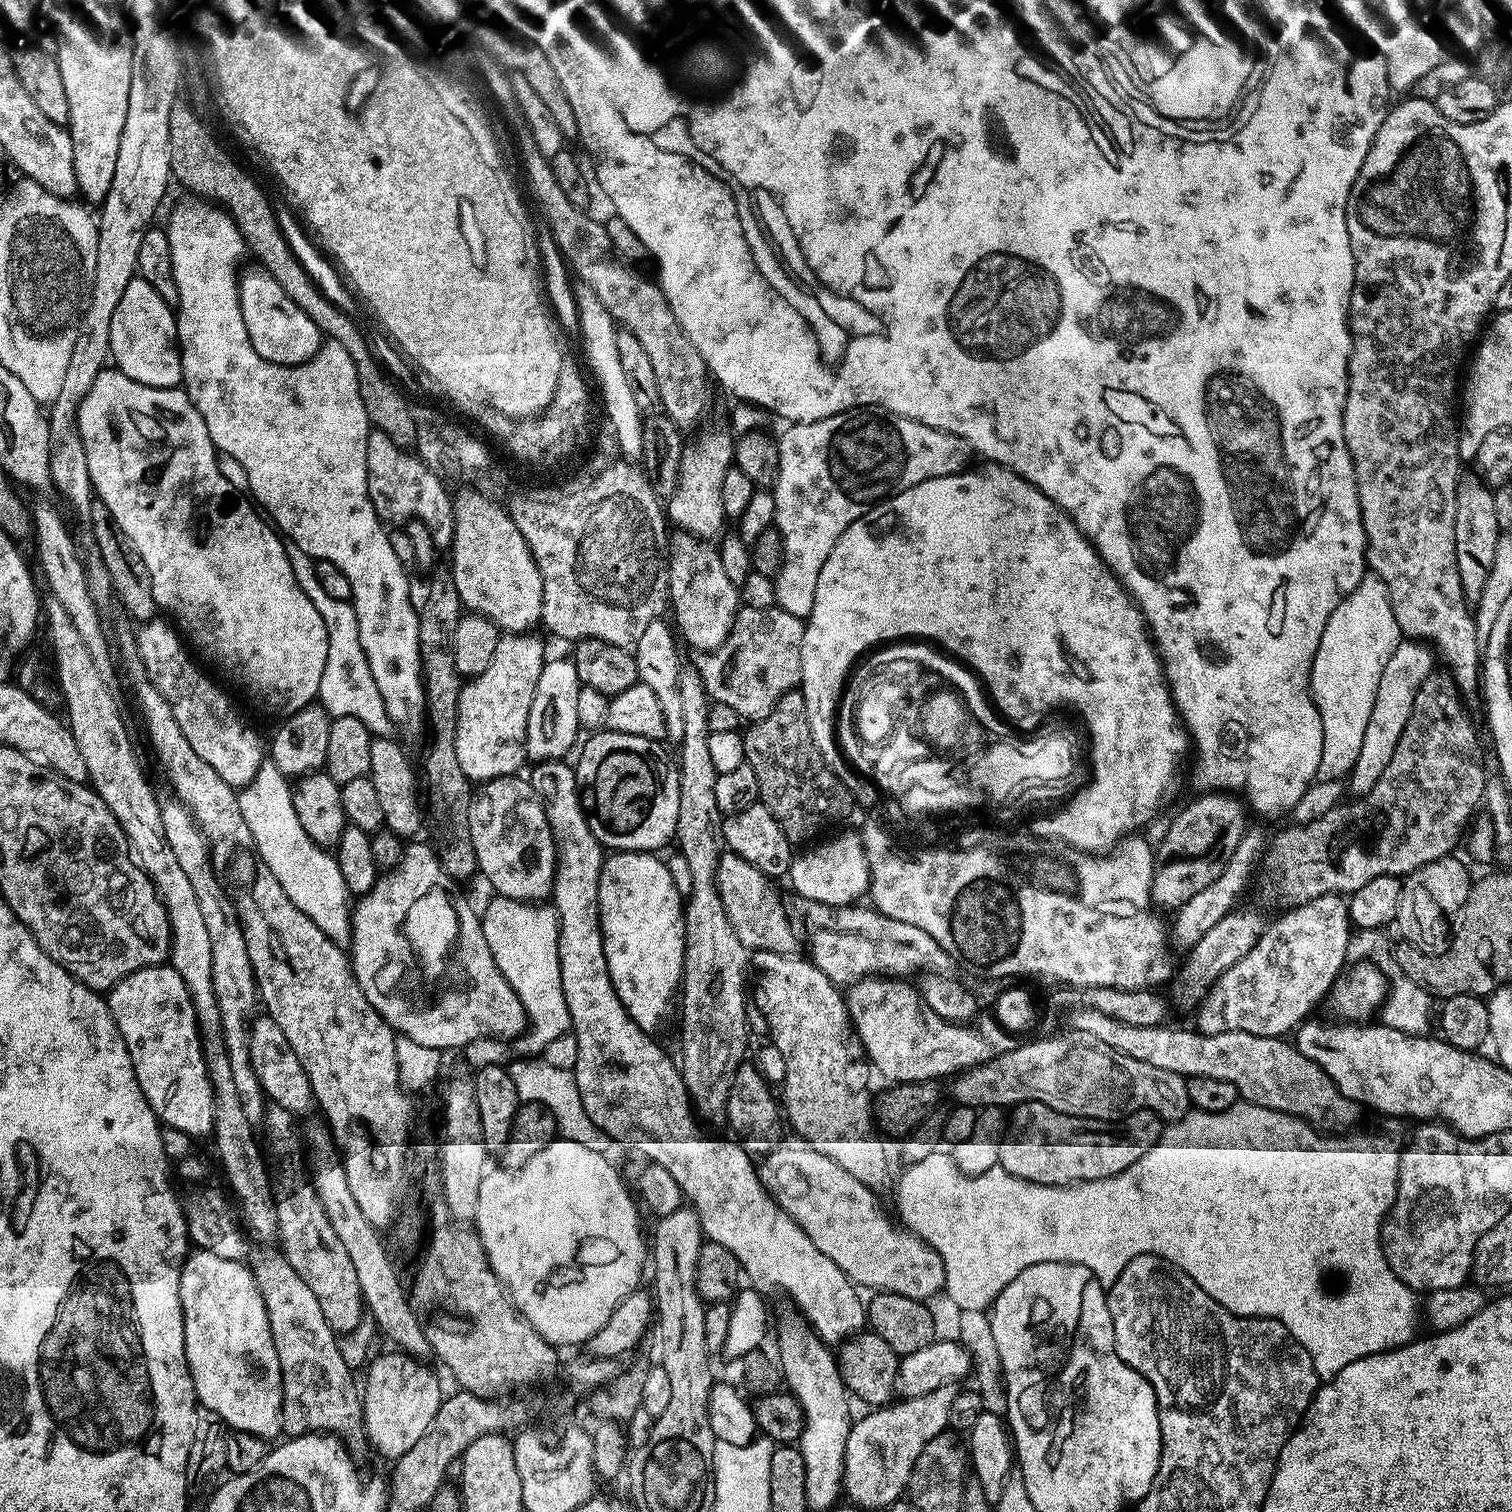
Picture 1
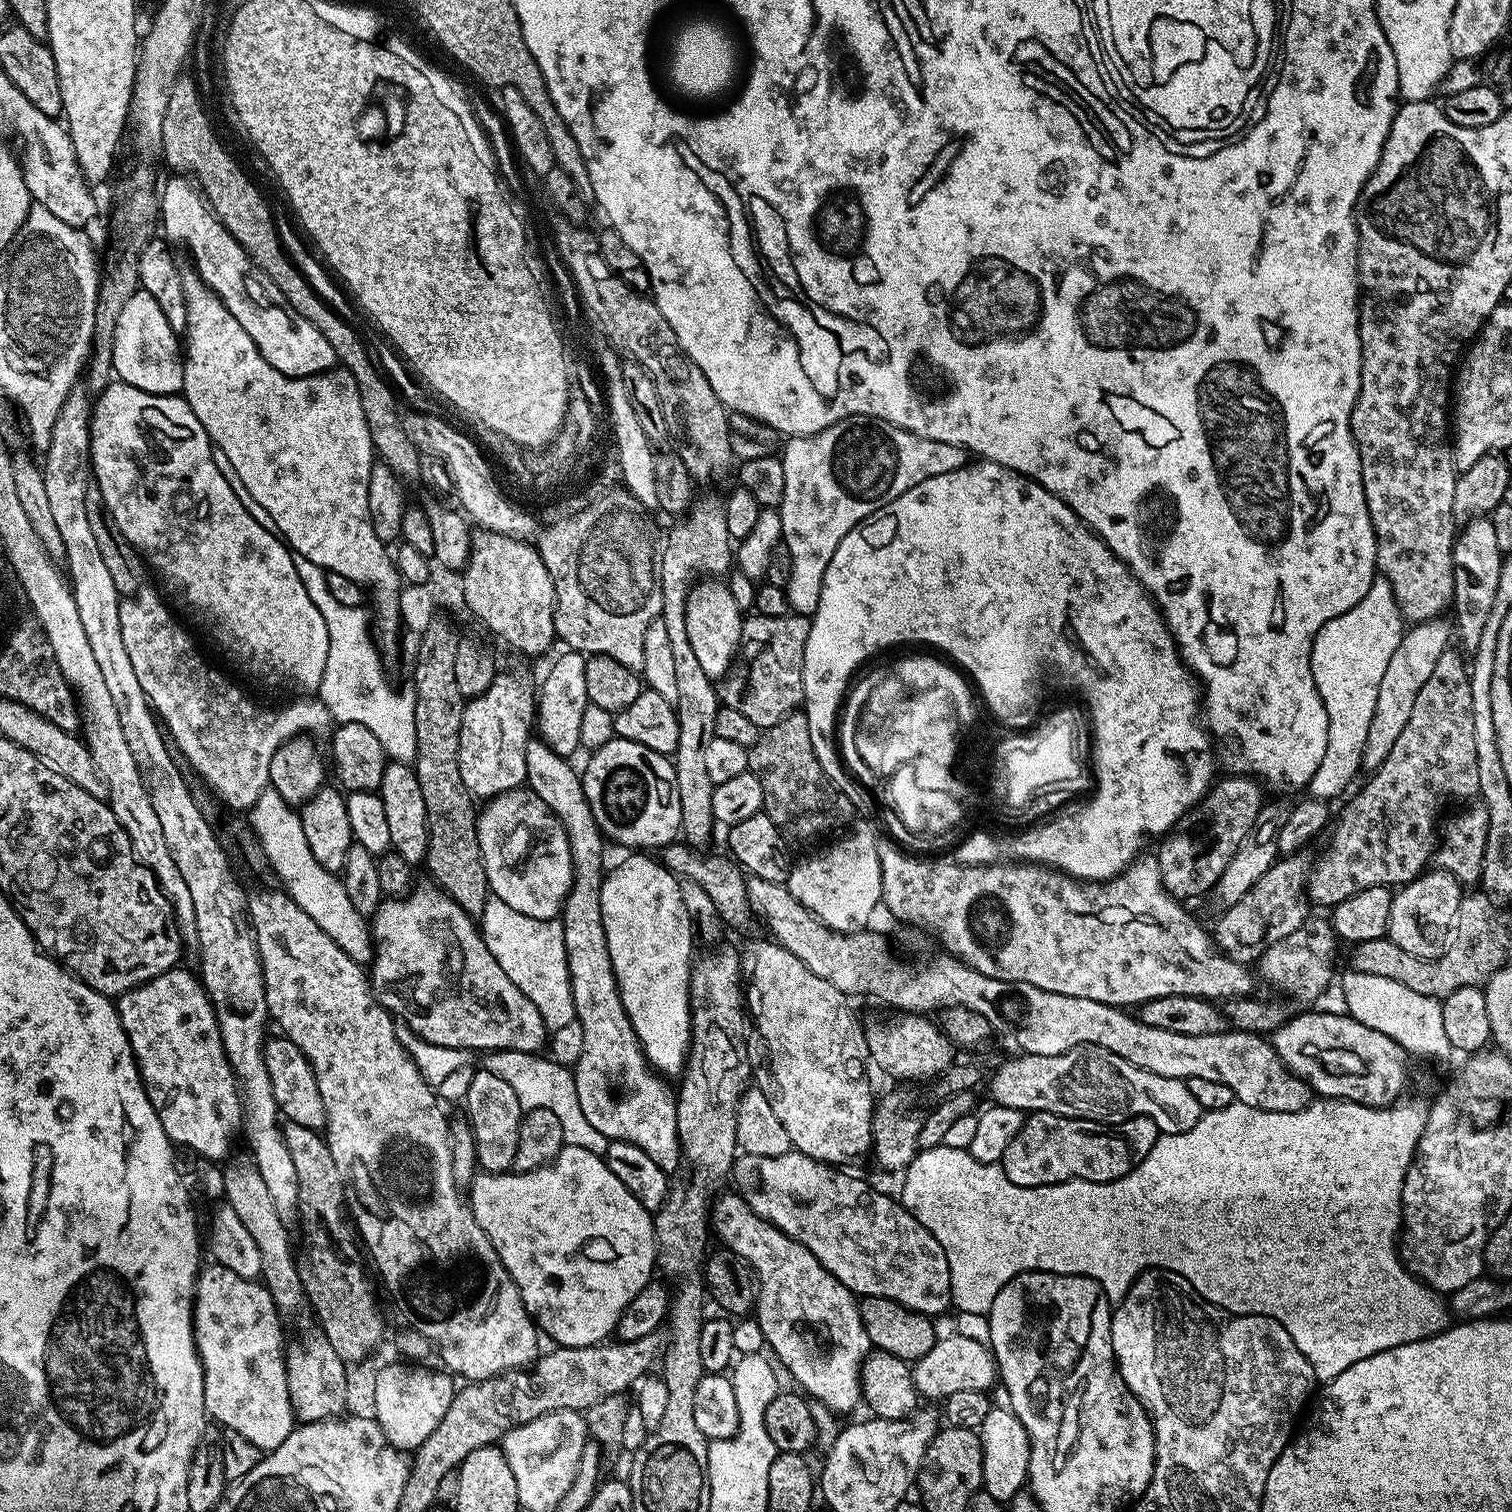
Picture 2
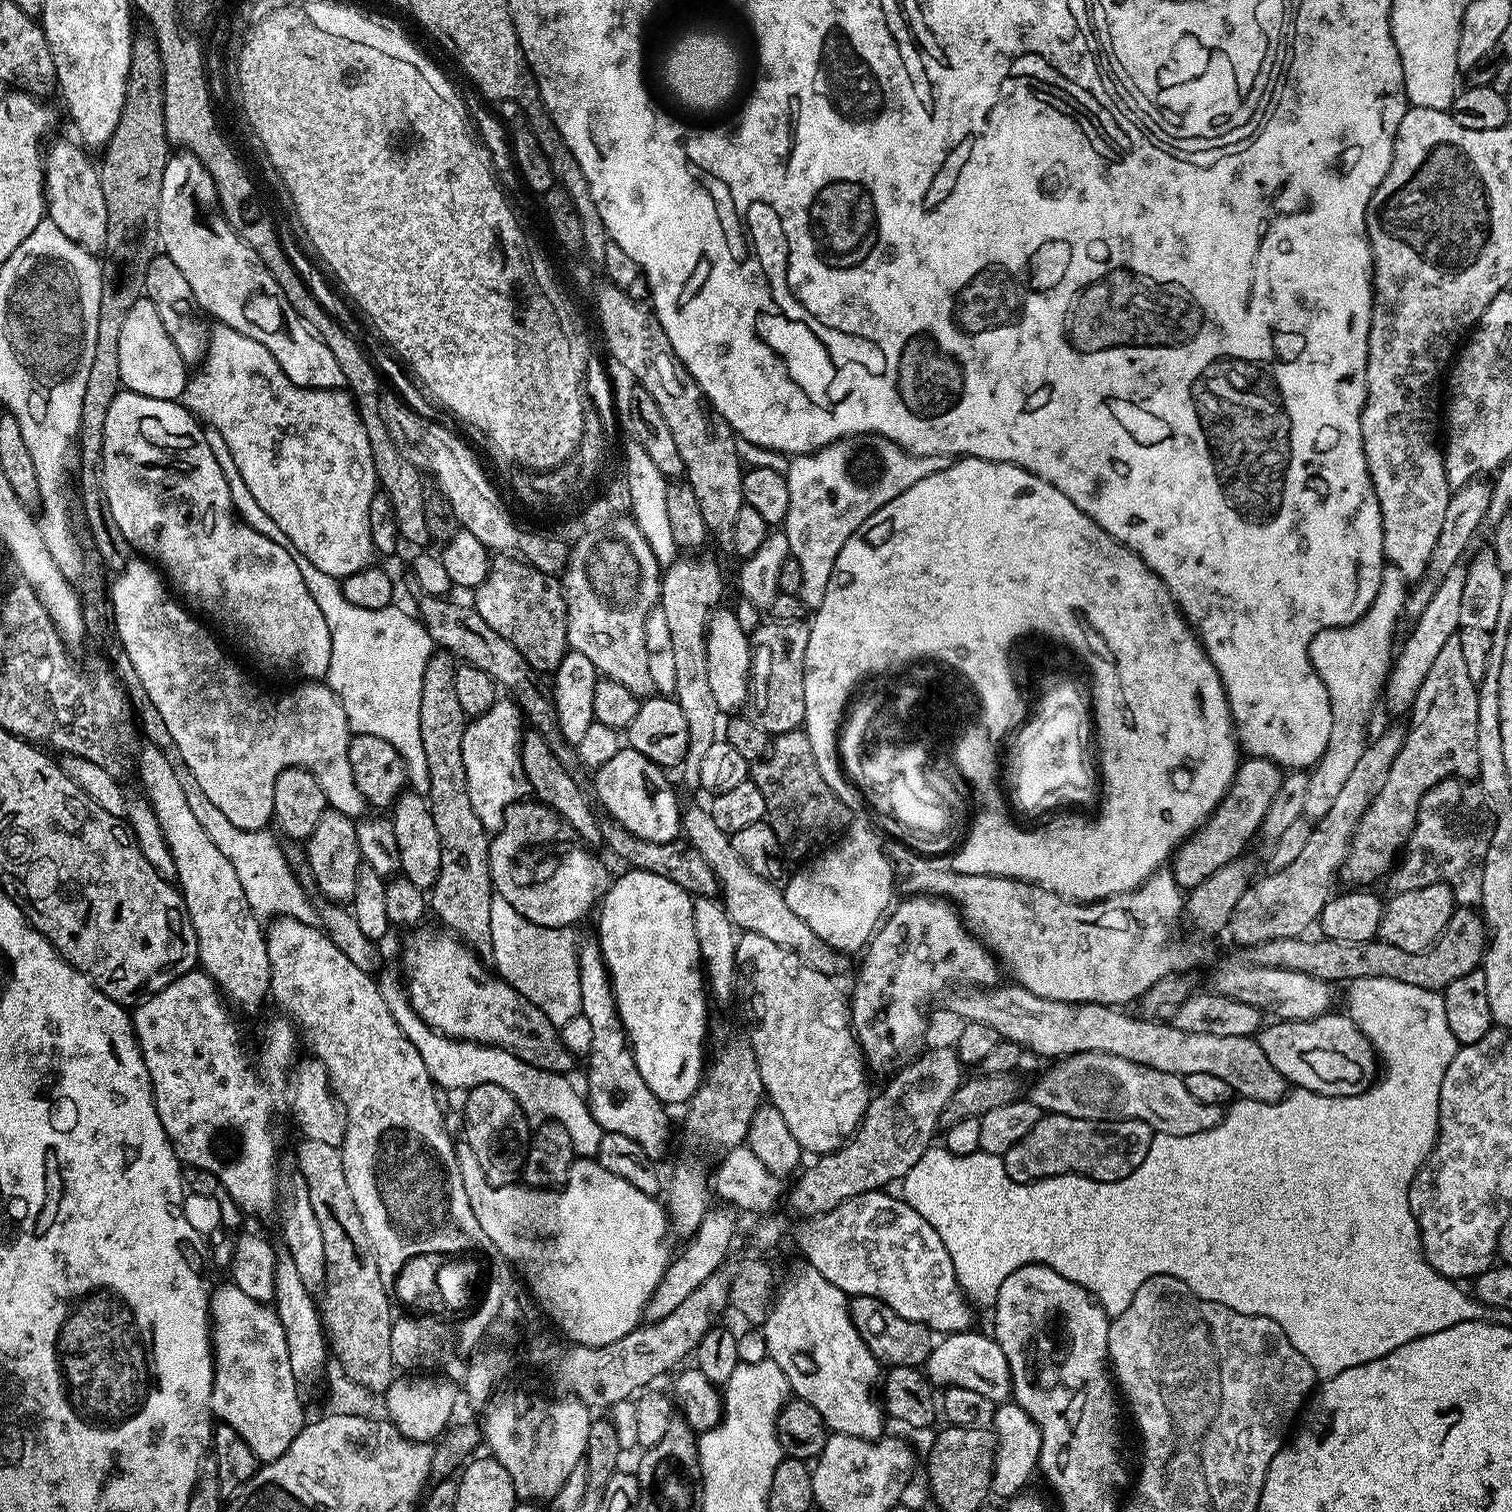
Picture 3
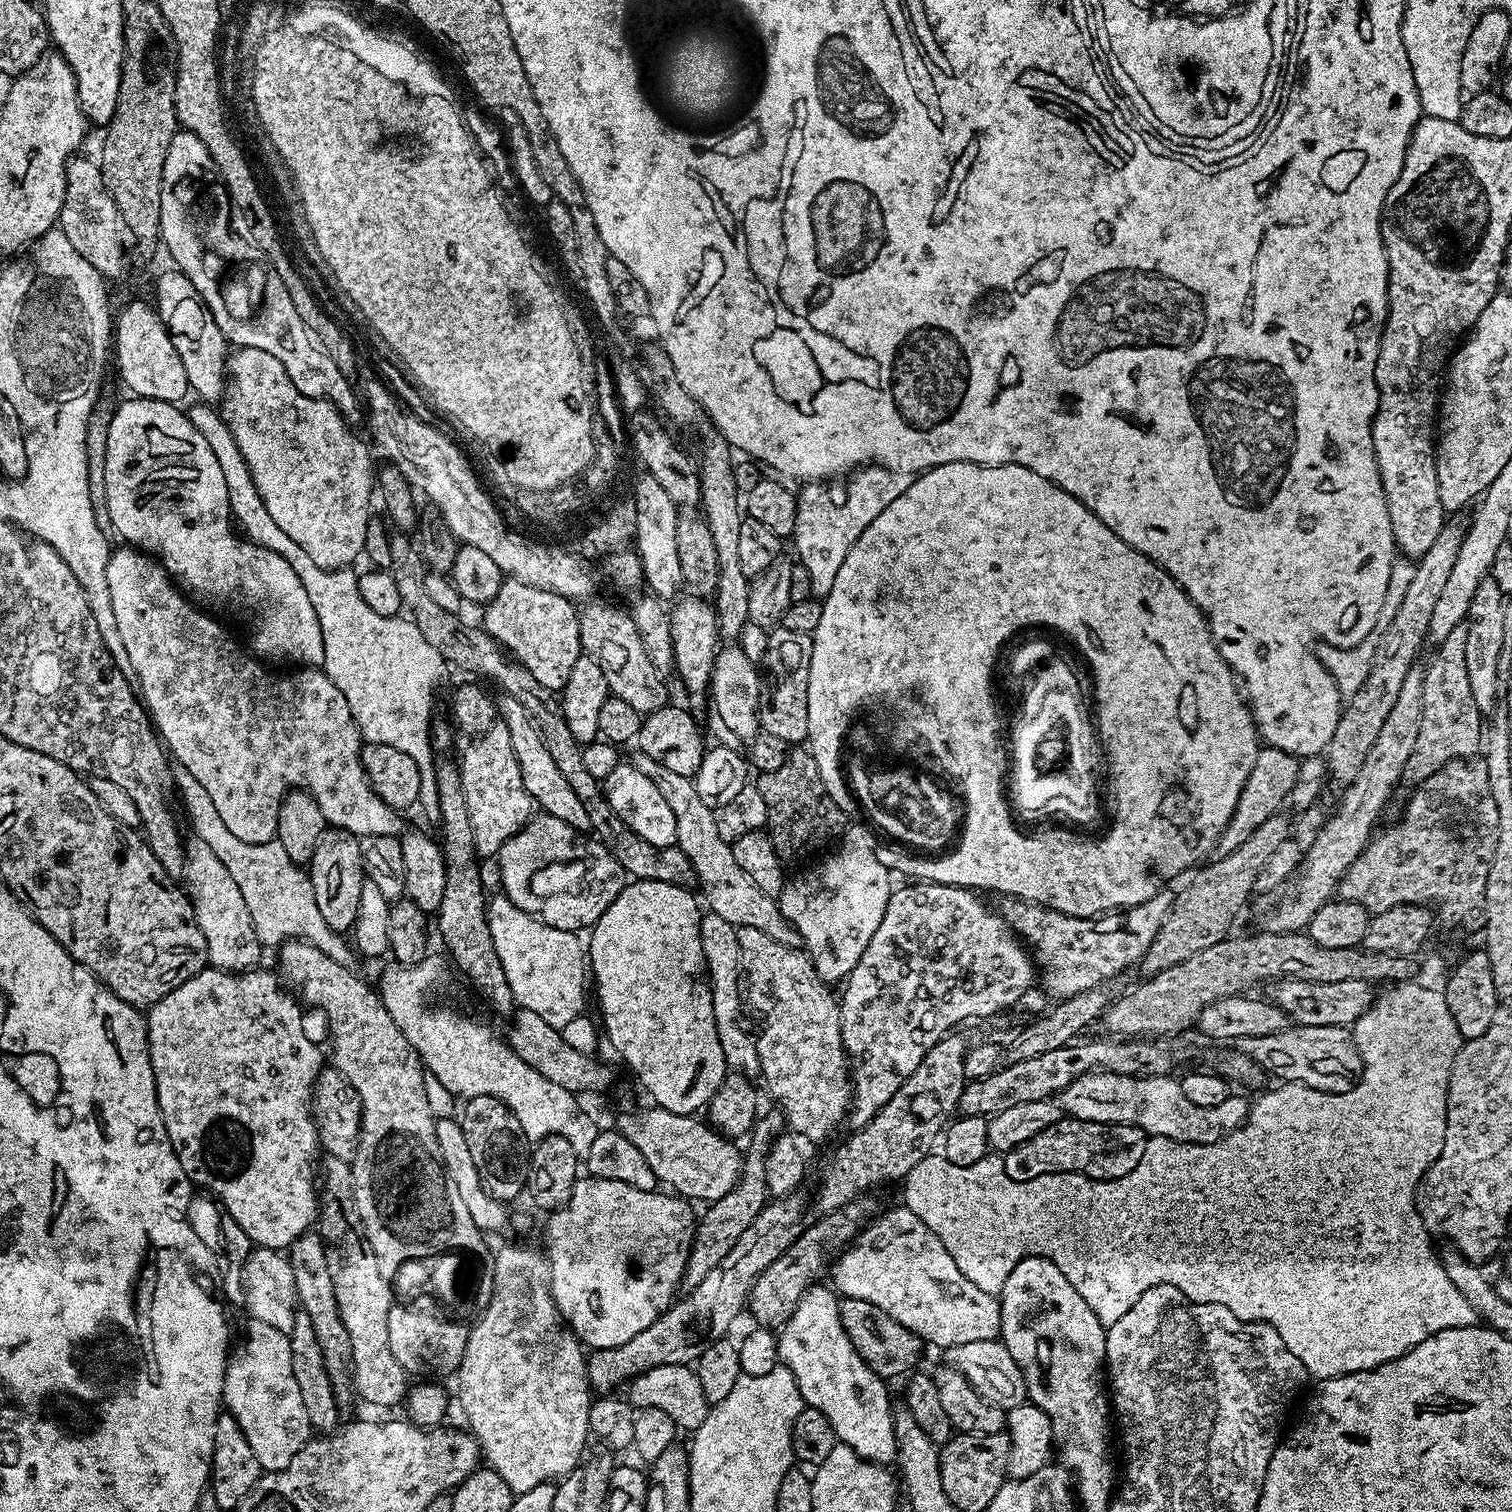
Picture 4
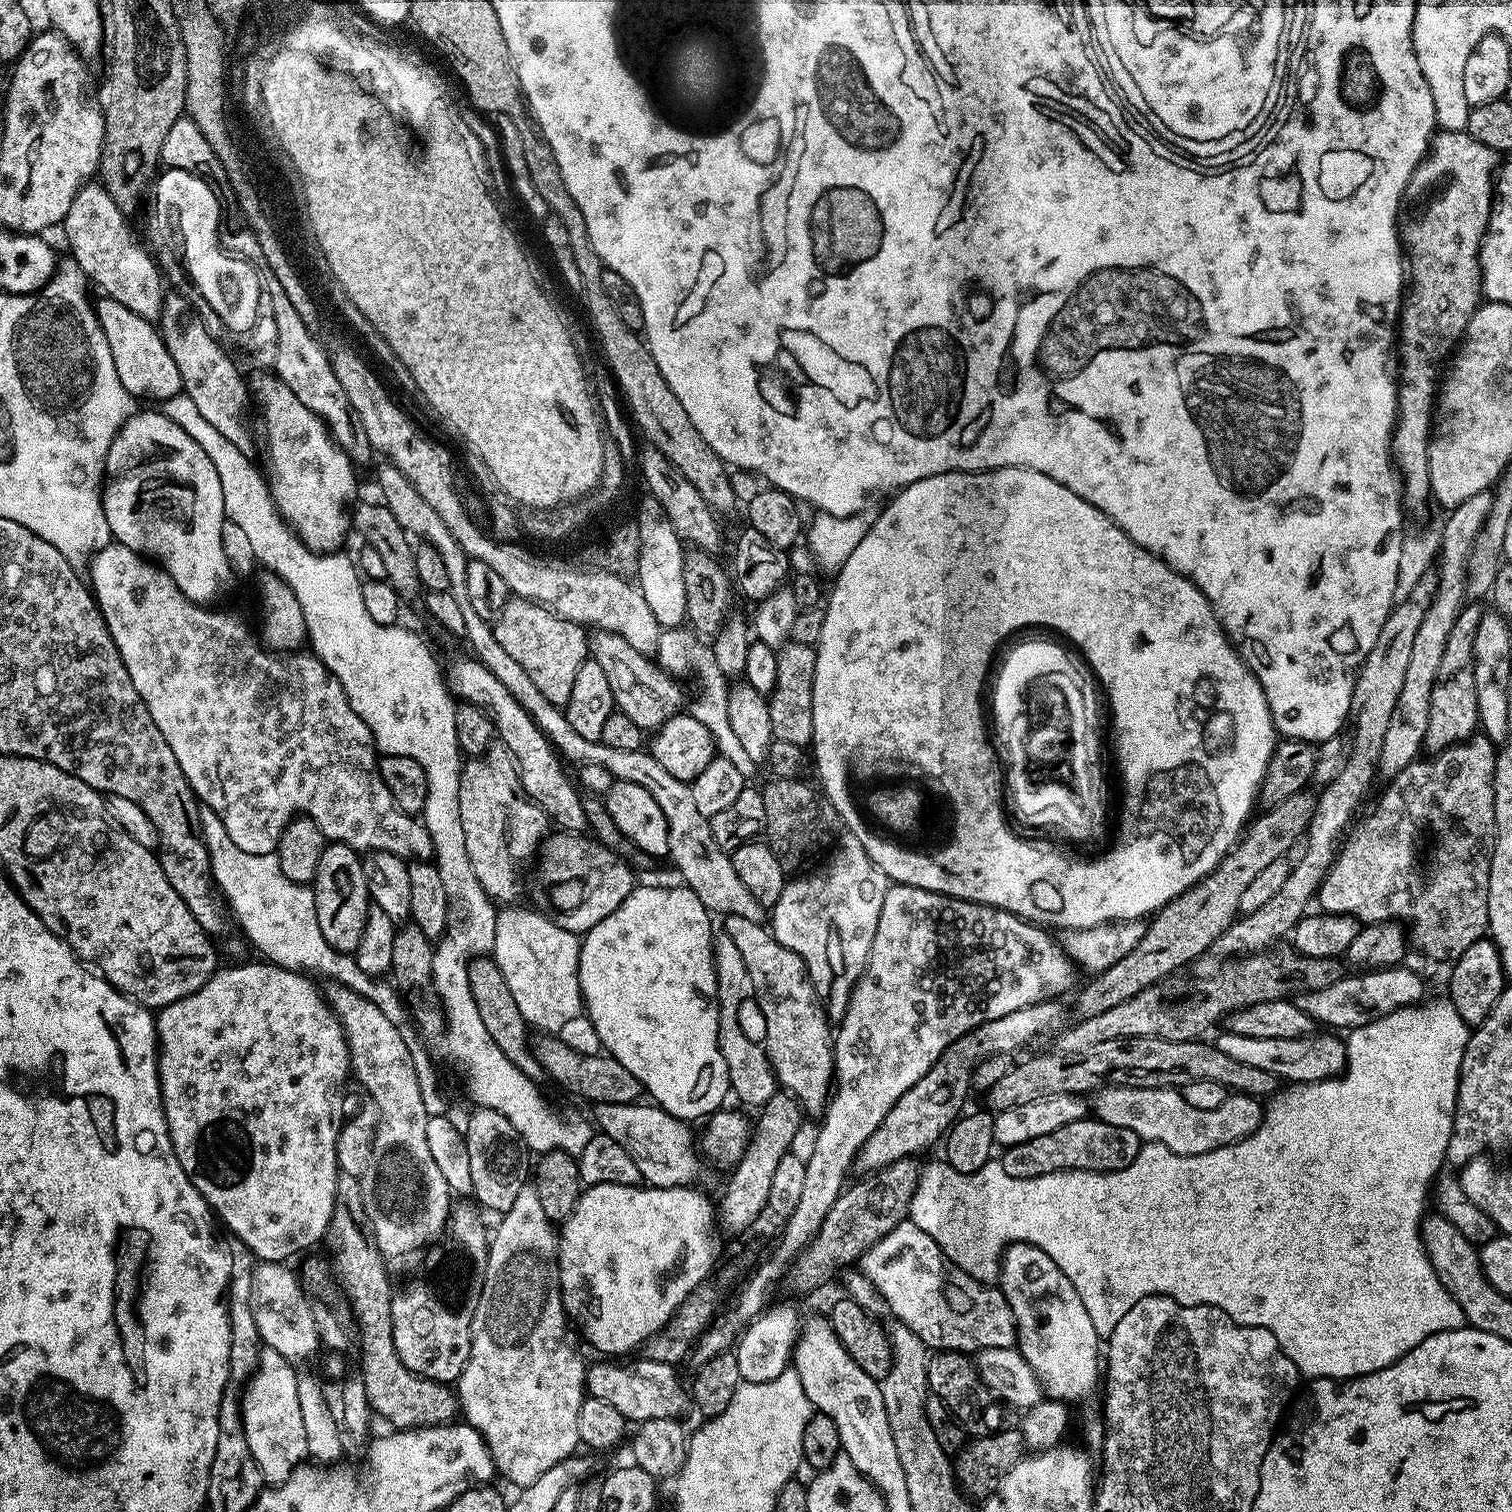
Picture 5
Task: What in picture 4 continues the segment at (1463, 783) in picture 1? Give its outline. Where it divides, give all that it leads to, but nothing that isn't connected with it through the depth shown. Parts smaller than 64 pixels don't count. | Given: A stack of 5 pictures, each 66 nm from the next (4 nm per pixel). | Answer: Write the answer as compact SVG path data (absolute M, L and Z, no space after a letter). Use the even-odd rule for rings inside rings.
M1467 623L1454 626L1442 643L1435 645L1436 653L1426 664L1422 692L1422 727L1418 742L1406 762L1402 780L1408 786L1421 784L1430 774L1442 770L1452 760L1471 760L1482 748L1482 713L1474 703L1470 690L1470 677L1466 675Z

